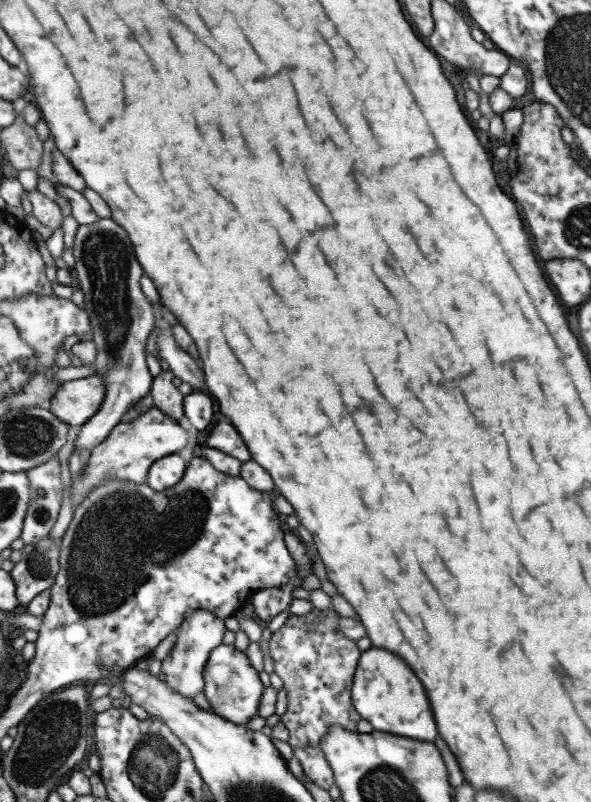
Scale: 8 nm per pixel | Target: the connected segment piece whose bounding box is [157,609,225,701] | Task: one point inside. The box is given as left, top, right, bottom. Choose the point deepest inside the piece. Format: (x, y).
(200, 631)

